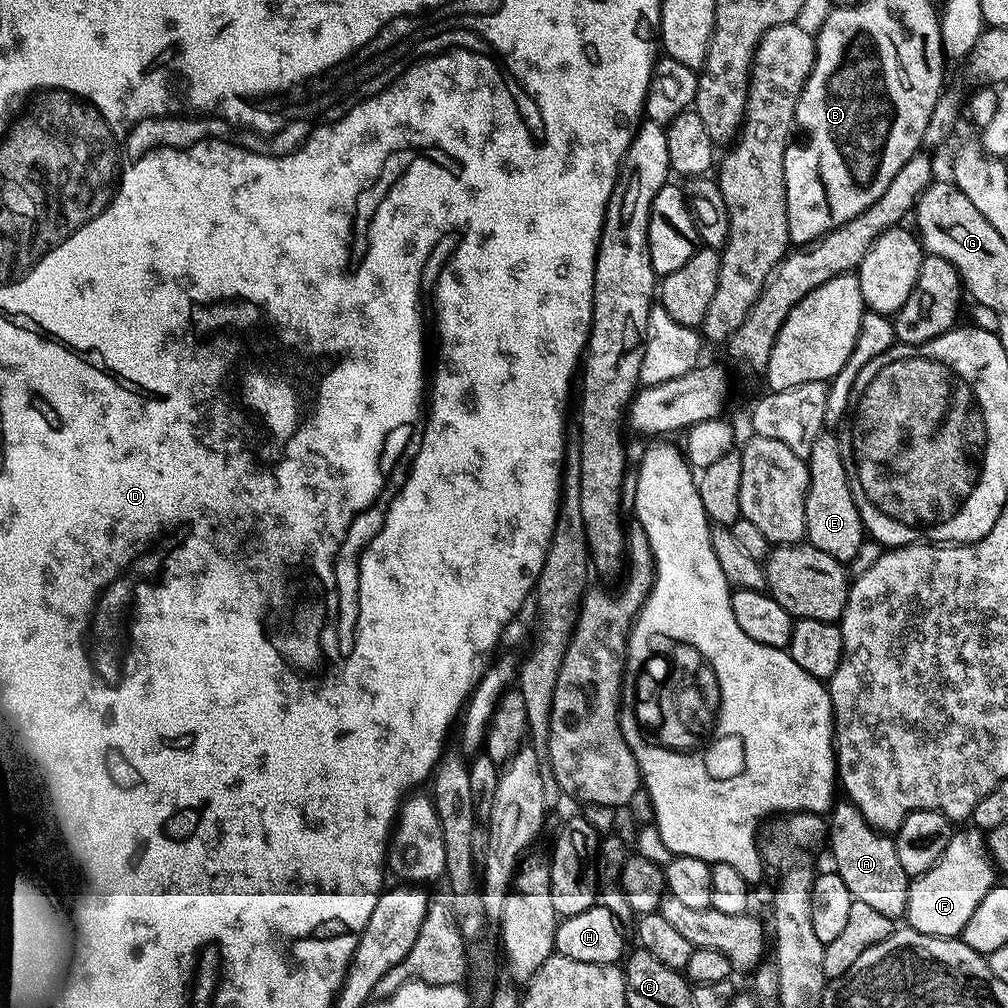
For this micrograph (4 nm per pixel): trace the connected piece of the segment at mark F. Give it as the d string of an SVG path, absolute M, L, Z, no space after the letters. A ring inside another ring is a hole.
M953 831L938 862L909 883L903 919L907 927L918 930L918 934L959 937L978 902L982 902L997 883L998 872L986 851L985 837L979 831L971 831Z

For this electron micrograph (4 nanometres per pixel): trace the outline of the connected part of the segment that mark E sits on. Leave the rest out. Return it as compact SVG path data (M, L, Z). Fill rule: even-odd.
M822 434L814 442L814 450L806 457L808 465L808 493L806 494L806 526L804 535L807 543L830 554L839 564L847 565L863 546L866 533L858 514L858 506L848 485L844 459L840 453L840 441L835 435Z

